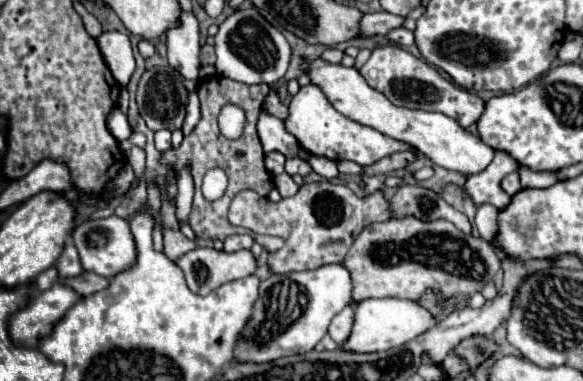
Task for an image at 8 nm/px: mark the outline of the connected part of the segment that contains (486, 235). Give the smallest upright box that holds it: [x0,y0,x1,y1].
[476,205,498,243]

